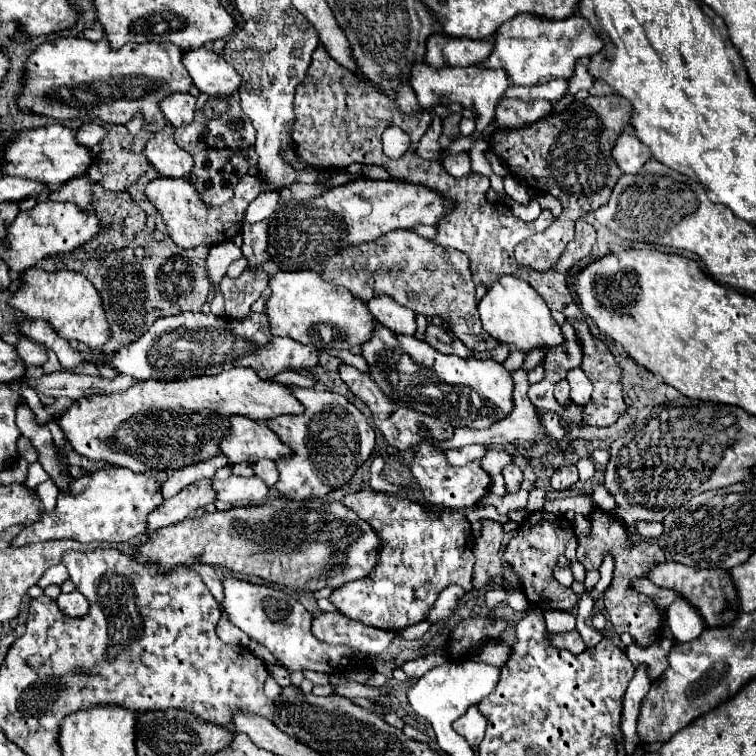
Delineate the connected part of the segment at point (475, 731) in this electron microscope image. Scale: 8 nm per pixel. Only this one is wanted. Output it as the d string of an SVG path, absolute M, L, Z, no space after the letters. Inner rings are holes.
M470 706L470 710L466 710L466 714L462 714L462 718L458 718L454 722L454 730L466 738L466 742L476 748L482 738L484 738L484 730L486 730L486 718L482 716L482 712L478 710L478 706Z

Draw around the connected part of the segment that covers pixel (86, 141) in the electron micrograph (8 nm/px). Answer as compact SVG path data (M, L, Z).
M88 122L88 124L82 124L76 132L76 140L78 144L90 148L90 150L96 150L100 140L106 136L106 130L98 124L98 122Z

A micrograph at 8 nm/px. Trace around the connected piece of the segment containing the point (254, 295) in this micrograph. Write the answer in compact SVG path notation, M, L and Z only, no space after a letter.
M262 268L244 270L238 278L222 280L222 294L226 298L226 314L242 320L250 314L250 306L264 294L268 286L268 274Z

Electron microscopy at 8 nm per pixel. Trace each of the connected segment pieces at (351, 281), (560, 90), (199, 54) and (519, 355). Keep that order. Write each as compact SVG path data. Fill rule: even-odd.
M394 230L370 244L358 244L348 248L348 262L340 260L328 264L322 272L322 280L344 286L352 296L368 302L378 294L390 294L398 304L424 316L440 316L456 338L460 338L470 350L476 350L476 322L480 322L470 262L466 254L452 248L440 248L432 240L426 240L410 230Z
M550 80L546 84L534 86L534 100L536 98L544 98L544 100L550 100L550 102L560 100L566 94L566 88L568 88L566 80Z
M190 48L184 52L182 64L186 66L192 84L212 96L230 96L240 86L240 74L224 62L222 56L208 48Z
M510 350L510 356L502 362L502 366L512 372L512 370L520 368L522 362L524 362L524 352L520 352L520 350Z

